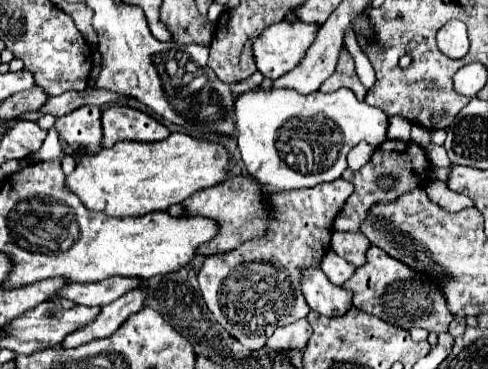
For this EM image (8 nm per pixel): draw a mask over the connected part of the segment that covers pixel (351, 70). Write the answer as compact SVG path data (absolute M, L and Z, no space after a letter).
M343 48L341 54L339 54L337 70L333 72L331 78L327 78L327 80L319 86L319 90L321 90L321 92L333 92L333 90L339 90L339 88L343 88L343 86L349 88L349 90L357 96L357 100L365 100L367 90L365 90L365 86L361 84L359 76L355 74L355 64L353 64L353 60L351 60L351 54L349 54L345 48Z

